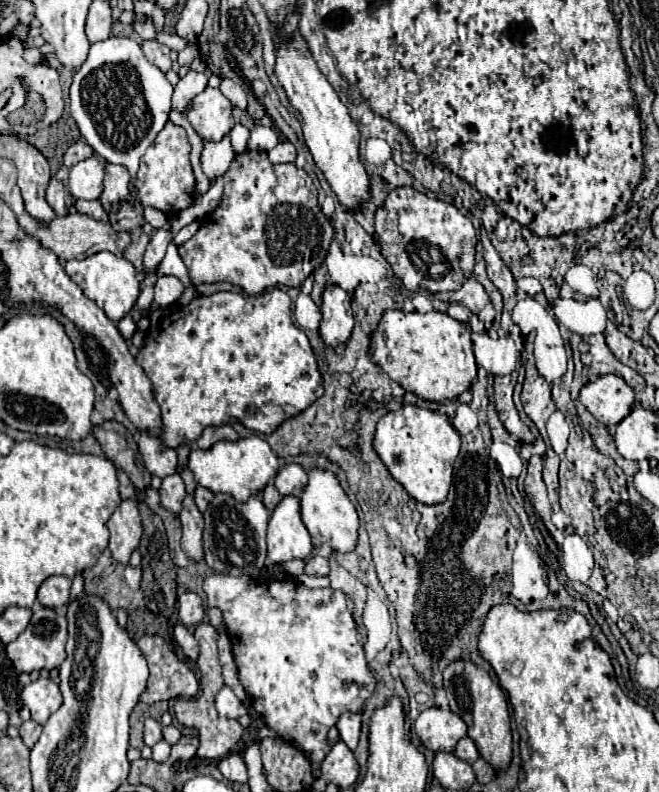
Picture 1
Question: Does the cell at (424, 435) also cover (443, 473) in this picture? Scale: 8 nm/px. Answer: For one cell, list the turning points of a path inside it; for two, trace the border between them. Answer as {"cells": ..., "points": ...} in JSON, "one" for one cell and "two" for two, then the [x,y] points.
{"cells":"one","points":[[433,464]]}

